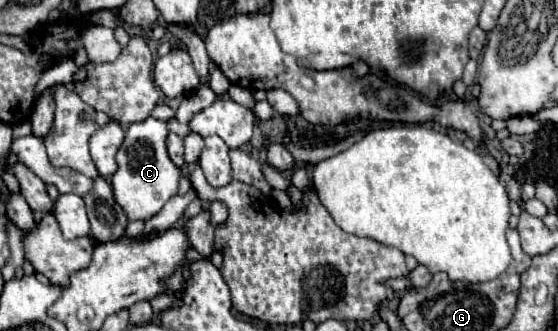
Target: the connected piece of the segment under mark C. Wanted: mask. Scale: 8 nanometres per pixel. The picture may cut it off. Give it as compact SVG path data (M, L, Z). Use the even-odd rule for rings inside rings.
M146 118L142 122L134 122L126 130L126 138L116 154L118 170L112 174L110 184L114 190L116 202L122 206L126 218L134 220L150 220L156 216L164 204L178 194L180 182L180 168L176 168L166 152L166 136L168 136L168 122Z

